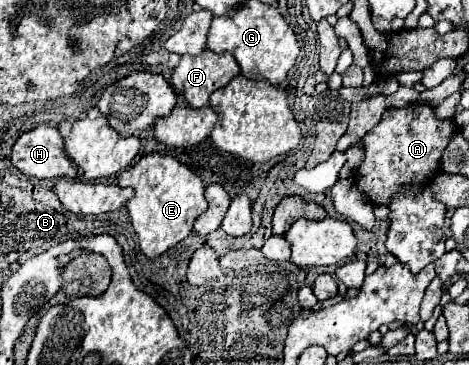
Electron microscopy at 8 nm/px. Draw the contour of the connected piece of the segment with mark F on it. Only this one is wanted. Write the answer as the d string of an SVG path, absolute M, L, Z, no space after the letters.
M205 49L197 57L181 57L181 63L173 71L171 85L187 99L193 109L201 109L209 103L213 91L225 87L237 75L239 65L233 55L217 55Z

